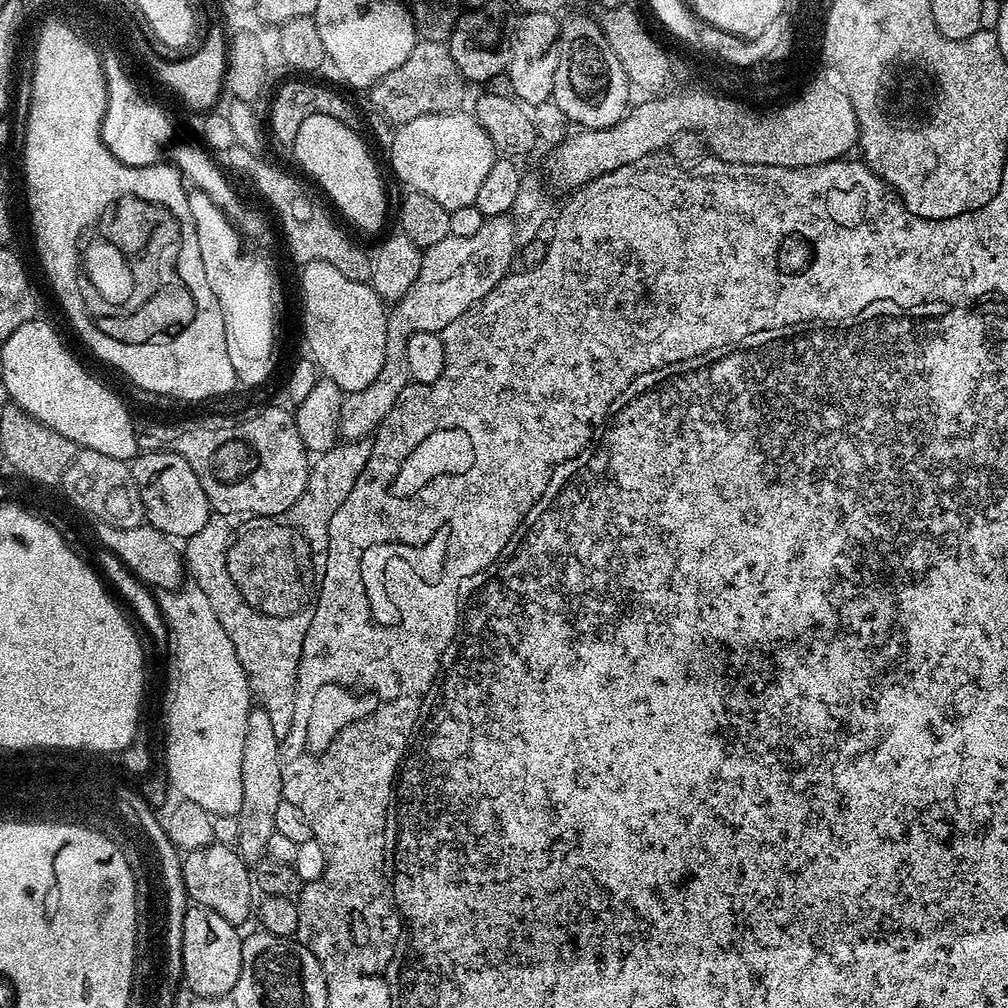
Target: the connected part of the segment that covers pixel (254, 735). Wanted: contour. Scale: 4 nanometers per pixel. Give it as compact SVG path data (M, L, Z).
M253 707L250 718L246 718L246 746L242 746L242 810L238 814L242 826L238 851L248 862L259 861L267 853L270 834L276 832L274 814L278 810L278 802L284 799L281 747L282 738L274 734L266 710Z

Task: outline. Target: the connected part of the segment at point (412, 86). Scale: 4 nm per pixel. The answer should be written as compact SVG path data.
M421 39L414 46L410 58L406 58L398 70L390 70L386 78L372 85L370 95L373 106L386 119L393 120L393 125L399 126L414 118L422 118L422 114L461 111L465 107L464 87L466 81L458 66L454 66L447 43L444 40Z

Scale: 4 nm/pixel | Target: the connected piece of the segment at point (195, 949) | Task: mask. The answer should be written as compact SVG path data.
M195 906L184 914L183 929L183 979L193 988L196 996L226 996L238 982L242 966L244 941L237 925L226 922L226 918Z

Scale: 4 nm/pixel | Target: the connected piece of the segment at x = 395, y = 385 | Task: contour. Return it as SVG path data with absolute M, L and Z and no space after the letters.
M511 215L489 216L482 222L482 226L476 233L470 234L470 238L458 238L451 235L442 238L435 246L423 249L420 258L420 269L418 278L414 280L414 286L406 290L406 294L396 303L391 305L386 322L386 358L382 362L382 370L378 370L378 378L366 386L361 392L349 392L342 402L340 411L340 435L345 441L362 440L371 437L380 424L390 414L394 402L398 402L398 394L406 390L410 383L408 367L406 367L406 342L415 332L443 332L454 318L465 316L472 311L481 300L486 299L494 289L509 275L514 261L518 256L518 245L516 243L516 227L512 225Z

